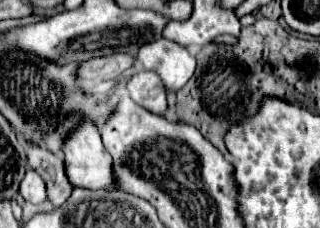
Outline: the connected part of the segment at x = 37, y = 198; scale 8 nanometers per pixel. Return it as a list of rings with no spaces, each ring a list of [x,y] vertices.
[[[27,168],[27,174],[25,174],[23,182],[21,182],[21,196],[31,204],[41,204],[41,202],[47,200],[45,182],[31,168]]]

